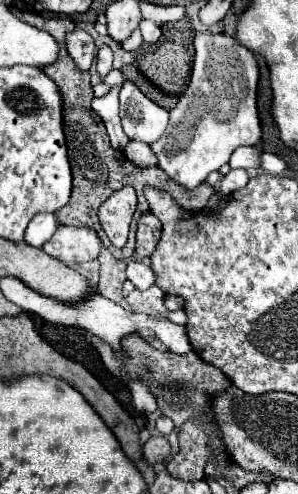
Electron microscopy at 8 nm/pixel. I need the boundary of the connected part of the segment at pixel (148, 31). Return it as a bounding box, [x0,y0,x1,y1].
[139,21,161,43]

